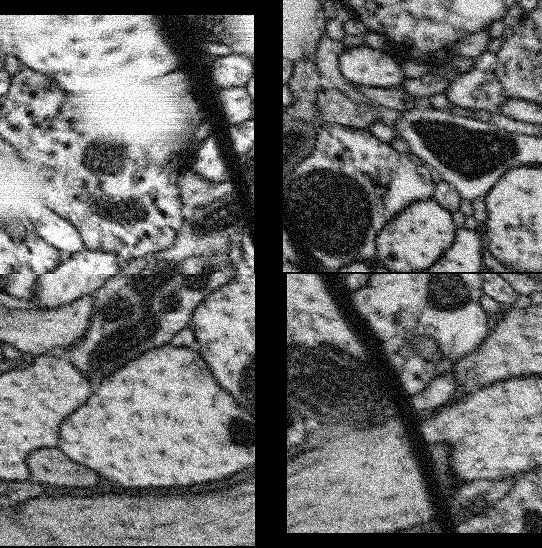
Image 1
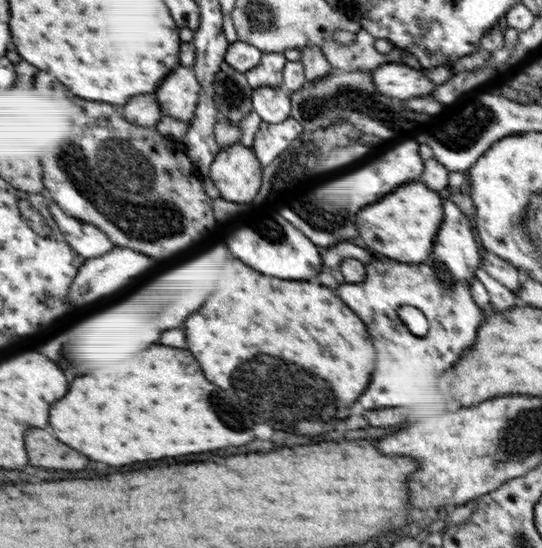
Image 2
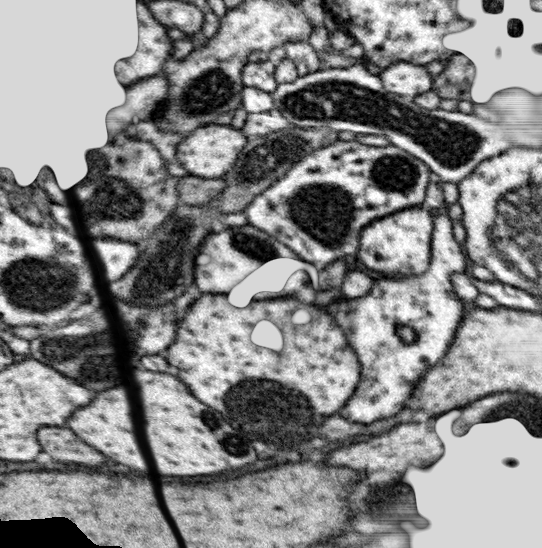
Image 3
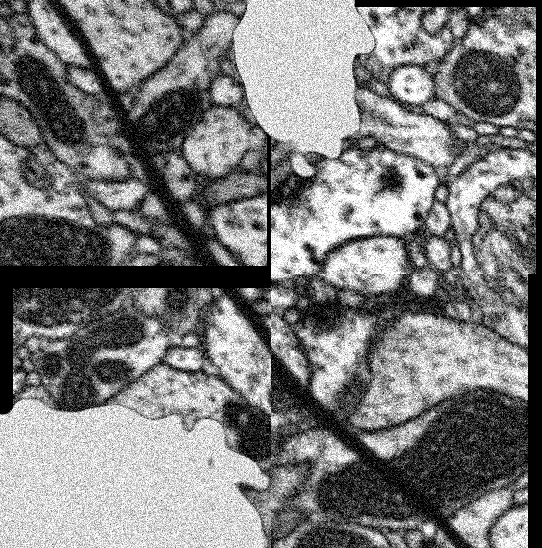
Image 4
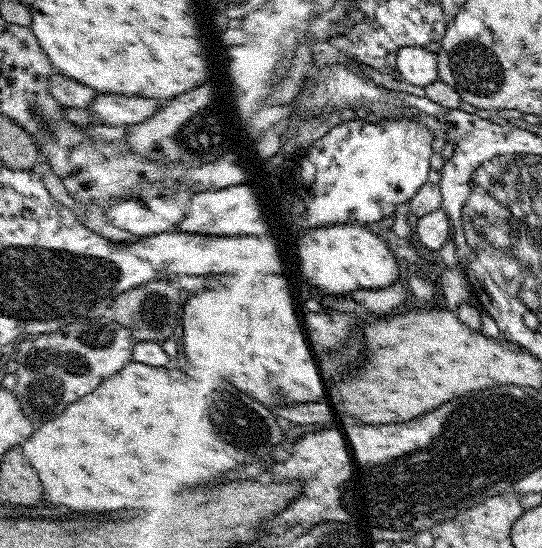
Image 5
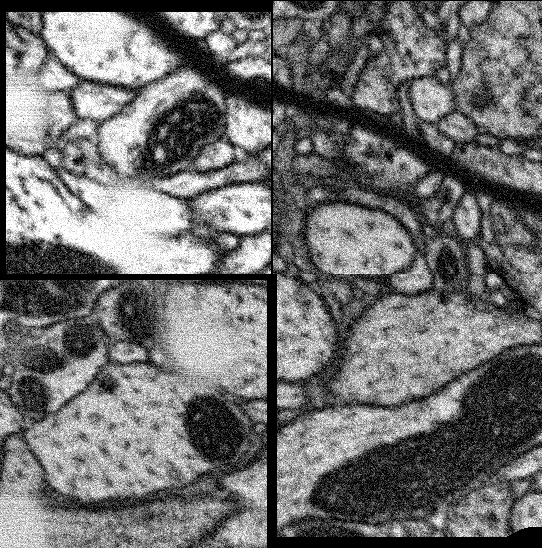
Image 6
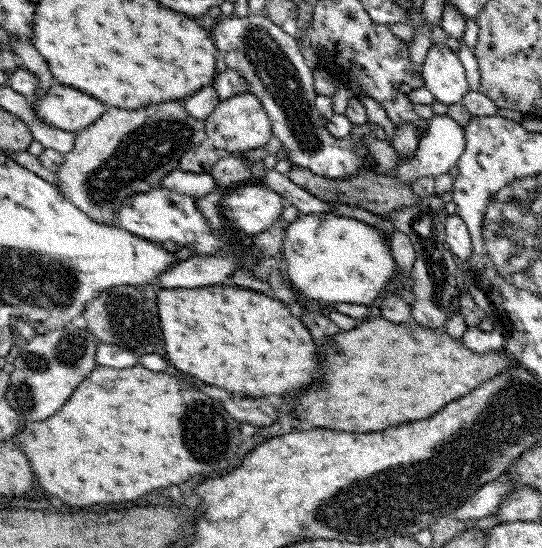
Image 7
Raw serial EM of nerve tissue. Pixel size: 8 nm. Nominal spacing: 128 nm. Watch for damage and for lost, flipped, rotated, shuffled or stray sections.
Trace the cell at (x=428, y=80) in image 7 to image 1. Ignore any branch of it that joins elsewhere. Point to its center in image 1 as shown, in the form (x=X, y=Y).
(x=365, y=66)

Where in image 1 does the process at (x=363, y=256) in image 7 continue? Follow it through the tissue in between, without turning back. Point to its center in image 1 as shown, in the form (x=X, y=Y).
(x=418, y=239)

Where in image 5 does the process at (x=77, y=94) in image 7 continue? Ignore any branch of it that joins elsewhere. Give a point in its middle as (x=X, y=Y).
(x=115, y=110)

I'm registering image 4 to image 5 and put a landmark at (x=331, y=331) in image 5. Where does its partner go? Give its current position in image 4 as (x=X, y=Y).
(x=317, y=342)

